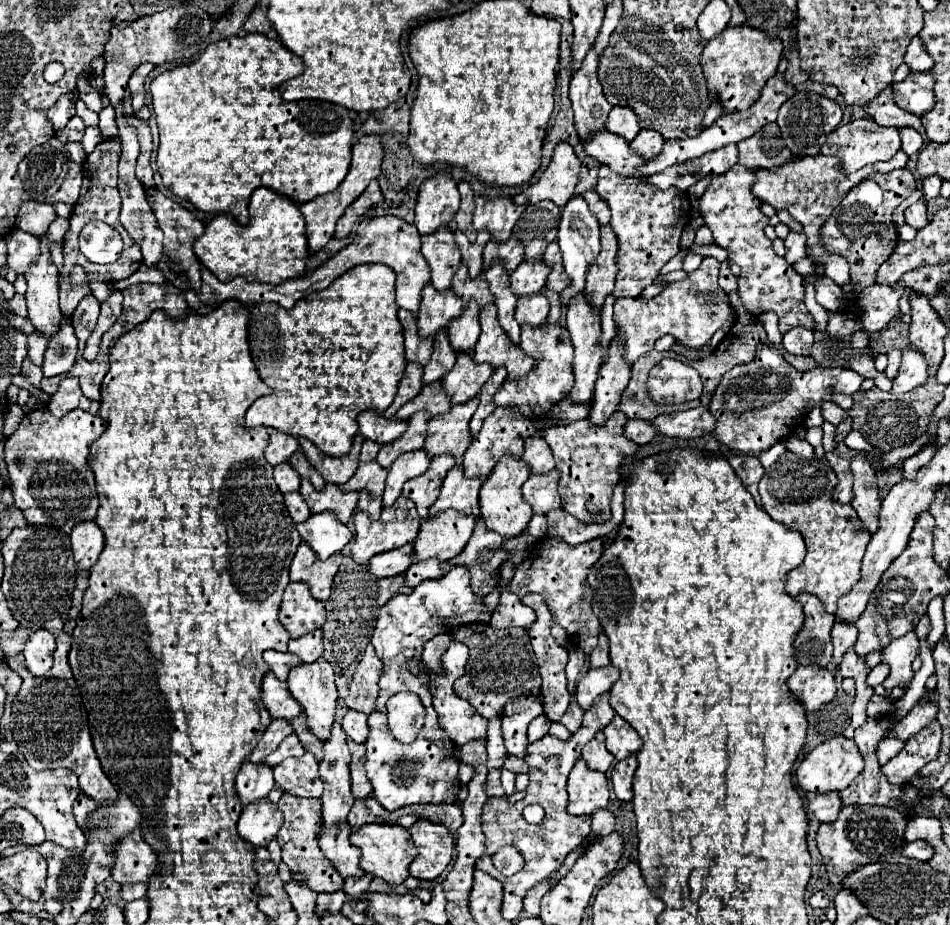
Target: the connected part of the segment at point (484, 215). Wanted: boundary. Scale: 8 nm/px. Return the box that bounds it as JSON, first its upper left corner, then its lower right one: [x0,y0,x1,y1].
[472,196,522,244]

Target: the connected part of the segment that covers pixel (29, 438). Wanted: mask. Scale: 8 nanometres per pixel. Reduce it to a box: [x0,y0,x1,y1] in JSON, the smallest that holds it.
[6,408,106,534]

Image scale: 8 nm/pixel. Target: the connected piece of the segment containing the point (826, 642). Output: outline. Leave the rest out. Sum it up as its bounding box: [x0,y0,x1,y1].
[794,594,834,668]

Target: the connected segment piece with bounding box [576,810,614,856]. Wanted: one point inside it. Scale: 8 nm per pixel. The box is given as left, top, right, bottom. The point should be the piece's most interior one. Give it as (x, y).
(602, 822)

